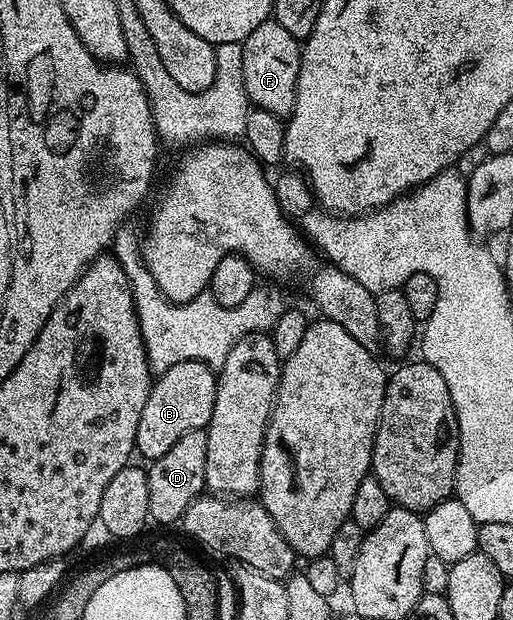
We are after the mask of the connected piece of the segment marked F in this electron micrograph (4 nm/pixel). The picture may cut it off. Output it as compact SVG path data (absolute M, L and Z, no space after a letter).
M269 20L258 24L254 32L244 39L242 52L242 80L246 84L246 96L255 109L274 112L274 116L287 119L294 108L296 85L300 71L301 43L282 24Z

